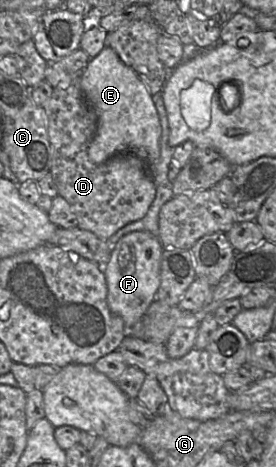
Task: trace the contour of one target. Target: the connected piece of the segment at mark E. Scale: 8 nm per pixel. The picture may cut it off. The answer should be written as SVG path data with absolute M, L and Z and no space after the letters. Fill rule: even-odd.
M105 45L96 57L90 59L80 88L97 118L96 132L88 148L89 159L101 164L117 154L131 152L145 163L154 181L162 129L152 95L145 83L111 47Z

